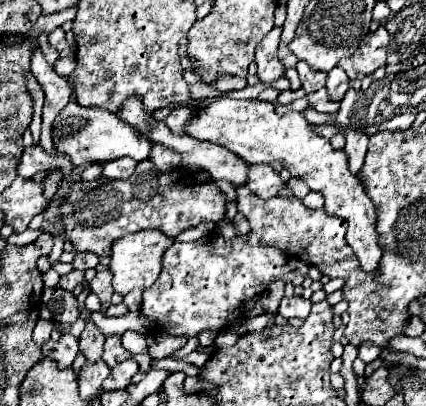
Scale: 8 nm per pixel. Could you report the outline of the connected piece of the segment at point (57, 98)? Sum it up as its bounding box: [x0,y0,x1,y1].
[31,48,71,154]

